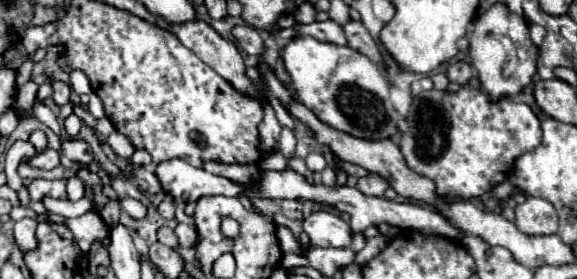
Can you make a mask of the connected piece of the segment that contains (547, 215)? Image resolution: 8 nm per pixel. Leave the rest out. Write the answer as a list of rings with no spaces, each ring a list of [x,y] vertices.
[[[528,196],[524,204],[514,208],[516,226],[524,234],[556,234],[560,218],[556,208],[544,198]]]

